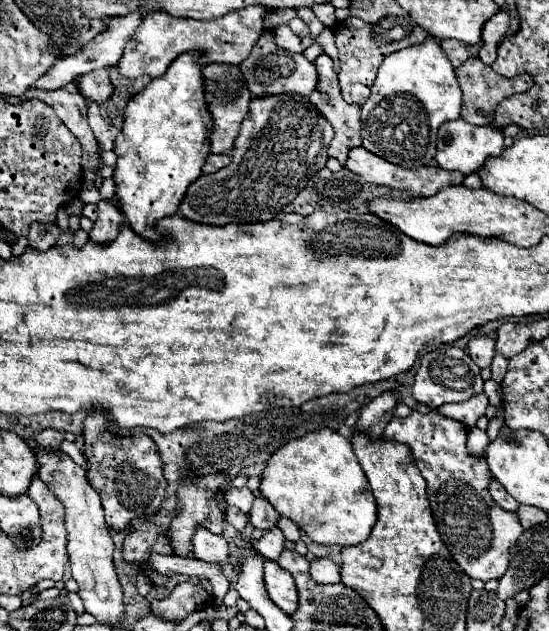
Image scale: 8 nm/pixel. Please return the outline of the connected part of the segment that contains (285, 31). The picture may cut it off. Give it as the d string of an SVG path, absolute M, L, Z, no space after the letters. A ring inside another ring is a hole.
M278 25L278 27L270 29L270 33L274 37L274 43L280 49L286 49L286 51L292 51L292 53L302 53L308 45L312 45L310 37L298 37L296 33L290 31L288 25Z

